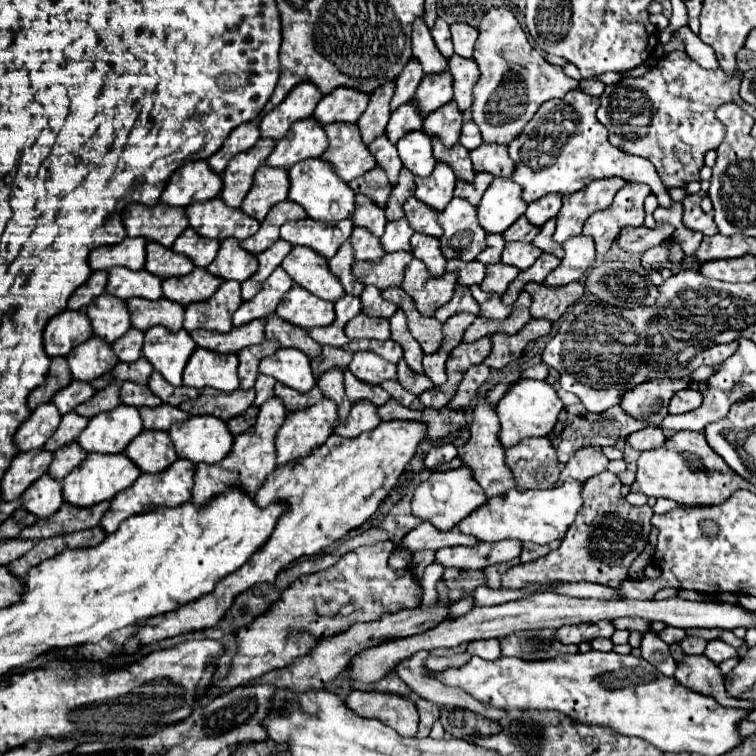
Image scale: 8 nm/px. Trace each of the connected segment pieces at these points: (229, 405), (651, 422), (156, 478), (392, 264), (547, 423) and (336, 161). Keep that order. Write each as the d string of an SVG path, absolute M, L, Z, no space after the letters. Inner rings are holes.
M237 389L231 395L223 391L201 391L197 401L193 403L191 415L213 415L223 421L229 421L235 415L245 413L255 399L255 391Z
M649 379L625 391L619 405L629 417L643 421L647 427L661 427L663 417L669 413L667 405L671 397L685 387L697 389L697 385L689 385L687 379Z
M177 459L171 467L167 467L167 471L161 471L159 475L139 475L139 479L133 483L133 487L119 493L111 501L109 511L101 519L101 529L109 535L109 533L115 533L119 523L131 515L147 513L157 507L179 507L179 505L191 501L191 491L193 491L193 465L187 463L185 459Z
M409 251L385 253L379 263L353 263L353 275L363 285L375 285L379 291L389 287L399 287L403 281L403 271L411 261Z
M537 379L515 381L497 405L497 415L501 421L501 445L509 449L525 437L545 437L555 427L561 409L563 401L557 397L557 391L547 381Z
M331 123L325 127L325 133L329 137L329 147L321 159L335 167L341 181L351 183L375 167L375 159L367 151L367 145L363 145L357 125Z

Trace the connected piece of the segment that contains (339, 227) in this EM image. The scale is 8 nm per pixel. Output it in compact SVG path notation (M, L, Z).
M303 219L299 223L285 223L281 227L281 239L293 247L311 247L317 255L329 261L349 239L351 231L351 219L343 219L339 223L315 223L313 219Z

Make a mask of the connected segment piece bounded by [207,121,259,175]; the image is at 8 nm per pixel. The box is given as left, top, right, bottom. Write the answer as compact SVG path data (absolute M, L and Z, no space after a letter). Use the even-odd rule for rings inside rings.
M253 121L253 123L239 125L239 127L237 127L235 131L231 131L231 135L225 139L223 147L221 147L215 155L211 155L211 157L207 159L209 167L211 167L217 175L221 175L221 173L225 171L227 163L229 163L237 153L251 149L257 139L259 139L259 129L257 129L257 123L255 123L255 121Z

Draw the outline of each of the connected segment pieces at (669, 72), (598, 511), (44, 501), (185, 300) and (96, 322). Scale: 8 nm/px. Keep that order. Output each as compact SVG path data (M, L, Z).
M671 51L643 77L625 77L617 85L607 85L597 119L609 129L611 145L649 159L665 187L681 187L683 181L699 181L705 151L717 149L723 141L725 133L715 119L715 107L727 99L739 99L741 79L741 71L735 79L727 79L717 69L701 69L685 51Z
M603 471L603 473L587 479L583 483L581 495L583 495L583 507L579 509L573 525L569 527L565 539L559 545L559 549L555 549L549 555L539 557L535 561L511 567L503 575L501 587L523 587L525 583L553 583L553 581L591 581L591 583L595 583L595 579L609 579L607 583L599 583L599 585L607 585L607 587L619 587L621 585L621 581L627 577L631 563L641 555L641 551L647 543L647 537L651 531L653 511L649 505L643 505L643 507L629 505L627 499L621 495L619 477L609 473L609 471Z
M43 475L21 495L21 503L35 517L47 519L49 515L59 511L63 503L59 481L51 479L49 475Z
M195 267L185 277L163 281L163 297L187 307L189 303L207 301L219 289L221 283L223 279L215 279L215 275L211 275L209 271Z
M107 293L99 295L99 299L87 305L87 317L91 321L93 335L109 345L125 335L125 331L131 327L131 323L127 323L127 305L121 299L111 299Z

